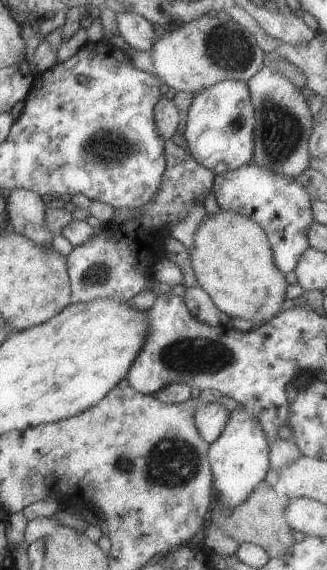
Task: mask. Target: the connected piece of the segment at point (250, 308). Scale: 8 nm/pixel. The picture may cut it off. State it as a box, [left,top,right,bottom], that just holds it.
[191,210,285,322]

